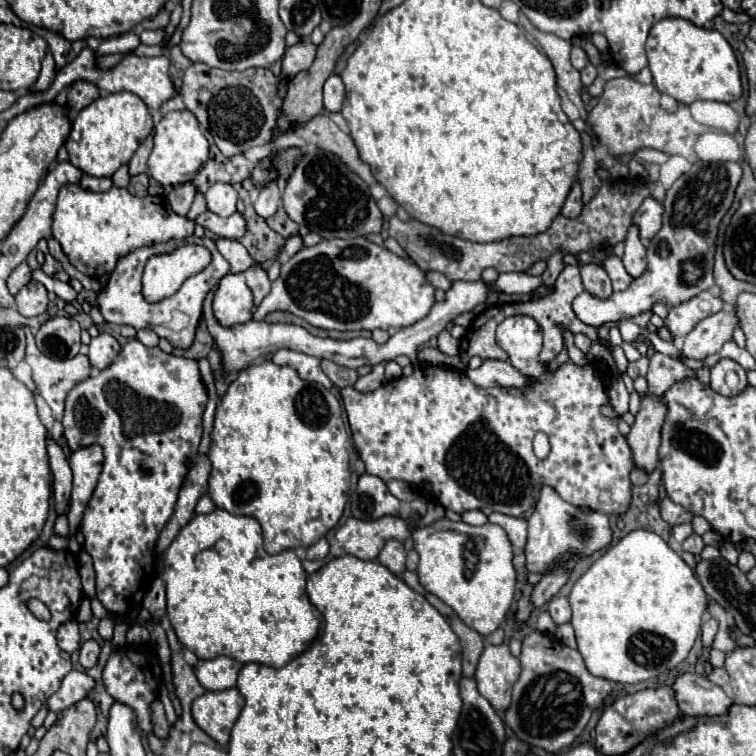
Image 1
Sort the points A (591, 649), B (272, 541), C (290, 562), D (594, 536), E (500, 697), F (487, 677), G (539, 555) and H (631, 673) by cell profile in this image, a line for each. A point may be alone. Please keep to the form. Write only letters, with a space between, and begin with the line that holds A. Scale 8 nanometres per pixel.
A H
B
C
D G
E F

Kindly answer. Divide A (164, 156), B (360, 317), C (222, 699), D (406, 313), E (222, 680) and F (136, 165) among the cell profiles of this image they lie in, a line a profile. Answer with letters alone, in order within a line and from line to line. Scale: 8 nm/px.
A
B D
C
E
F

